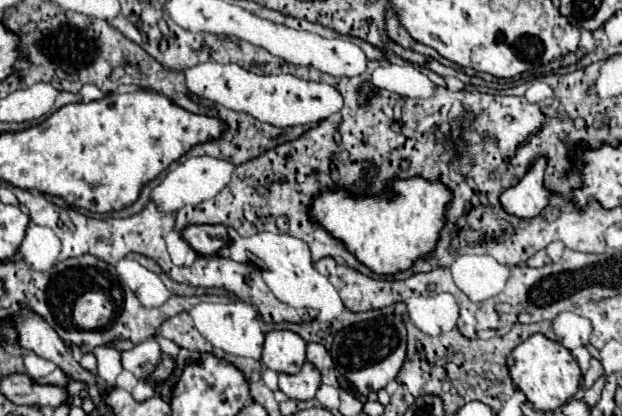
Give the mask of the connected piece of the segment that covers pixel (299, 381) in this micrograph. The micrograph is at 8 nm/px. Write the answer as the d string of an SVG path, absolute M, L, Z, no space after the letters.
M306 362L296 376L280 374L278 378L278 388L292 400L312 400L316 396L318 386L320 372L310 362Z

